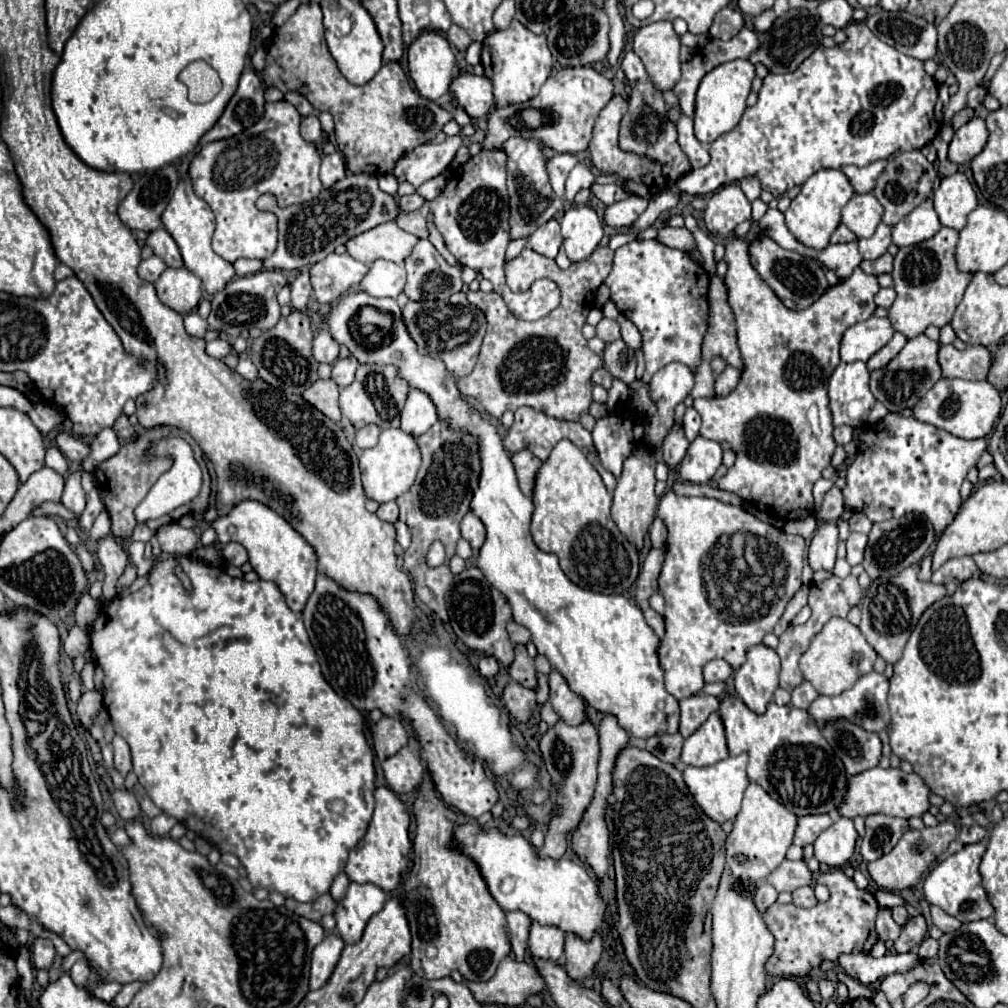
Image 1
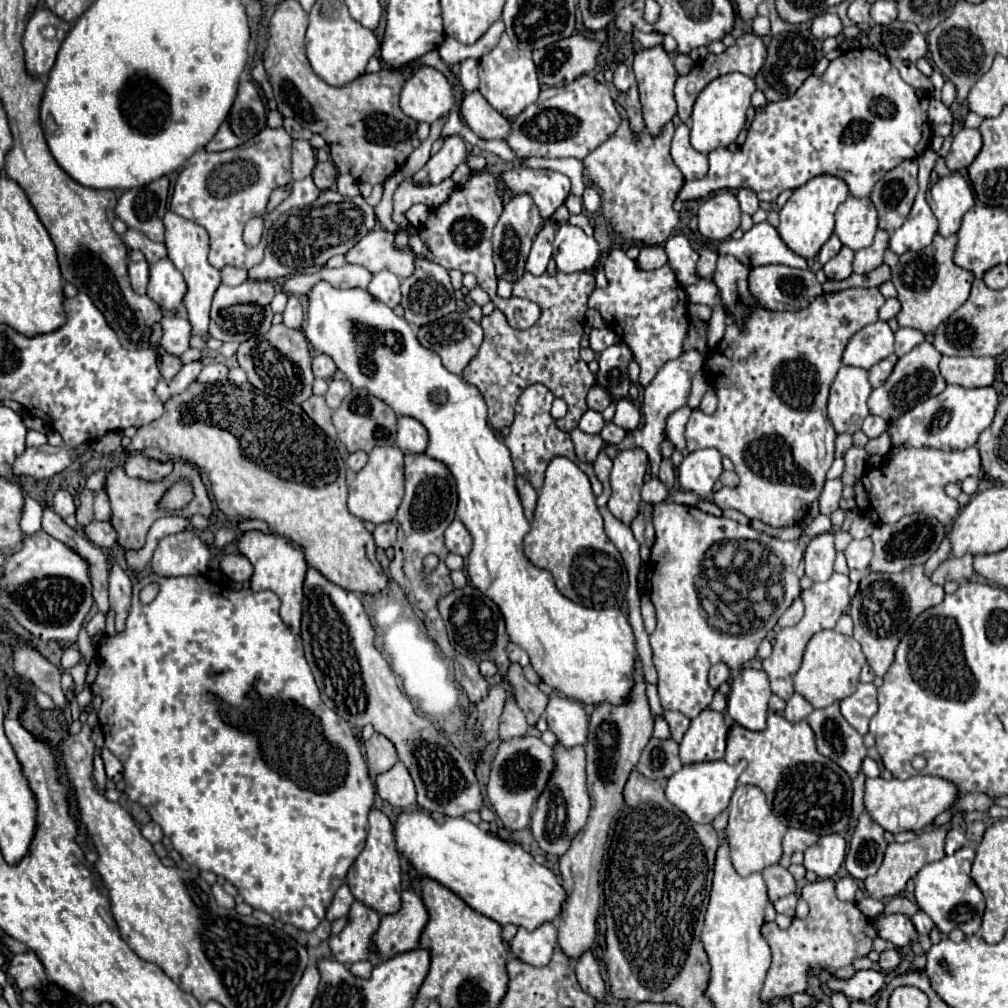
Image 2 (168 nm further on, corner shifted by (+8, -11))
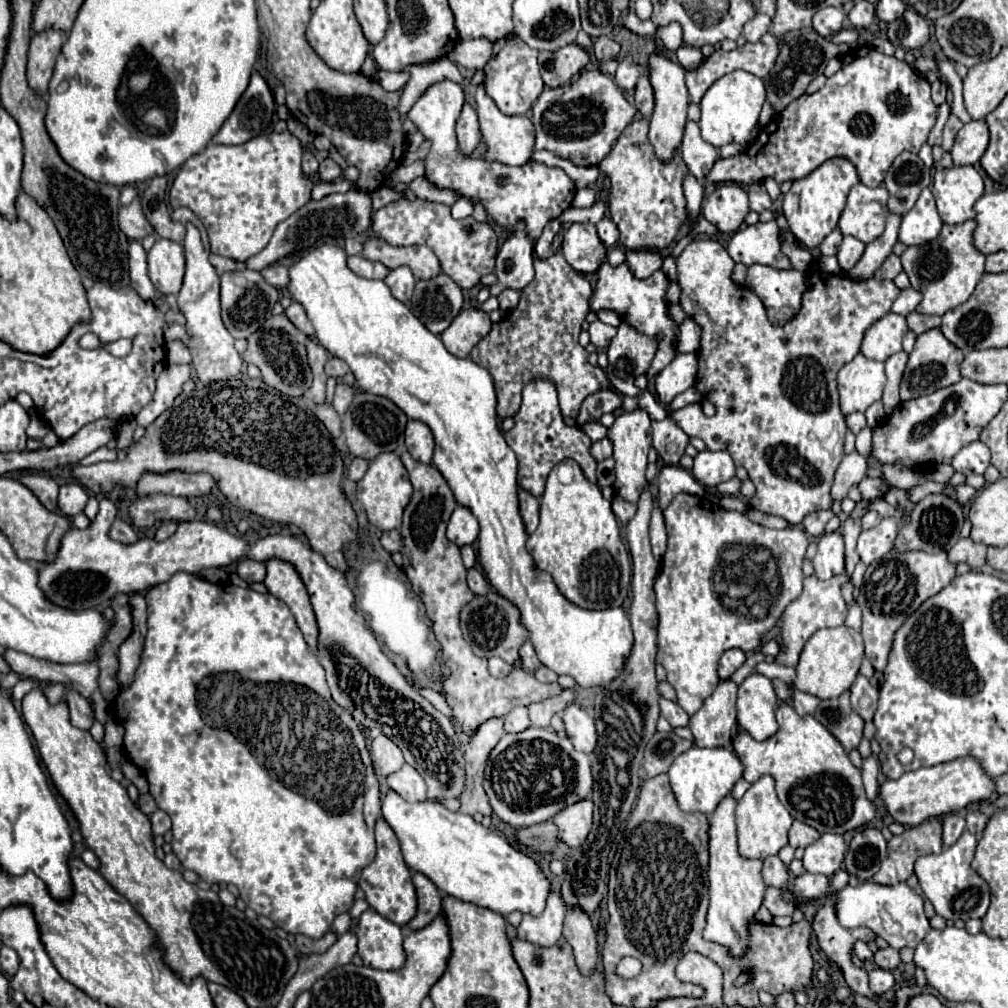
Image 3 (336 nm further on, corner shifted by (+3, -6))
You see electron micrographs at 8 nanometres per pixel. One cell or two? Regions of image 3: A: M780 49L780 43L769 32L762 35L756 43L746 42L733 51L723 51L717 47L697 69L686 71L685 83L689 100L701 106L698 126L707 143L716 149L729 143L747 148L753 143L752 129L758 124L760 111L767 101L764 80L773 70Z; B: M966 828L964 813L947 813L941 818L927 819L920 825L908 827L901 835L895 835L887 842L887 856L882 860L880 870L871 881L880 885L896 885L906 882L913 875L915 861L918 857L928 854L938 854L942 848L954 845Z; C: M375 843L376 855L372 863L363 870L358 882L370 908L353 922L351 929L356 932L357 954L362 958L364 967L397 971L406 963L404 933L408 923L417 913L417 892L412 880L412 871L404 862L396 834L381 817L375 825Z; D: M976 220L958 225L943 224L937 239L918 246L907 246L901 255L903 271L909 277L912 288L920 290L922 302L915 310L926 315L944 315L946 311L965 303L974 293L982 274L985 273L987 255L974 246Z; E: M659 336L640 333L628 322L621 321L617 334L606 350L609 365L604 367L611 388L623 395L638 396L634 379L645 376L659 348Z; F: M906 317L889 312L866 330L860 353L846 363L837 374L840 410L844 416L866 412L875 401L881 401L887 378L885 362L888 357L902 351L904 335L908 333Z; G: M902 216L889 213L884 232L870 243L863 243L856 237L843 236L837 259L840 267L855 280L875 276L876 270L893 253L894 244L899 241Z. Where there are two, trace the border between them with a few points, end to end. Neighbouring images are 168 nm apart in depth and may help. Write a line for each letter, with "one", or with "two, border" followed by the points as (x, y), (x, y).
A: two, border (763, 80), (746, 70), (734, 69), (720, 76), (705, 91), (700, 103)
B: two, border (941, 818), (942, 833), (942, 847)
C: two, border (370, 908), (387, 918), (404, 929)
D: one
E: one
F: two, border (860, 353), (867, 358), (874, 358), (884, 362)
G: two, border (866, 244), (860, 258), (846, 271)

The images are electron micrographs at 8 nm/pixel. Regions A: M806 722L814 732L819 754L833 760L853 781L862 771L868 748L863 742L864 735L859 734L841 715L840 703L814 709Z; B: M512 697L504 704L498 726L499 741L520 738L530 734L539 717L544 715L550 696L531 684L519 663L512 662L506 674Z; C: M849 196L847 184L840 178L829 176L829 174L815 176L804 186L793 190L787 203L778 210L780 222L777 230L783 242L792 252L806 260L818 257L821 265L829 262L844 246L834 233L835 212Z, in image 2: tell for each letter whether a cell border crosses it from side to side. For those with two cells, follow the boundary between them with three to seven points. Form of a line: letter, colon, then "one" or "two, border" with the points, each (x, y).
A: one
B: two, border (512, 697), (523, 713), (531, 728)
C: two, border (834, 233), (820, 247), (818, 256)

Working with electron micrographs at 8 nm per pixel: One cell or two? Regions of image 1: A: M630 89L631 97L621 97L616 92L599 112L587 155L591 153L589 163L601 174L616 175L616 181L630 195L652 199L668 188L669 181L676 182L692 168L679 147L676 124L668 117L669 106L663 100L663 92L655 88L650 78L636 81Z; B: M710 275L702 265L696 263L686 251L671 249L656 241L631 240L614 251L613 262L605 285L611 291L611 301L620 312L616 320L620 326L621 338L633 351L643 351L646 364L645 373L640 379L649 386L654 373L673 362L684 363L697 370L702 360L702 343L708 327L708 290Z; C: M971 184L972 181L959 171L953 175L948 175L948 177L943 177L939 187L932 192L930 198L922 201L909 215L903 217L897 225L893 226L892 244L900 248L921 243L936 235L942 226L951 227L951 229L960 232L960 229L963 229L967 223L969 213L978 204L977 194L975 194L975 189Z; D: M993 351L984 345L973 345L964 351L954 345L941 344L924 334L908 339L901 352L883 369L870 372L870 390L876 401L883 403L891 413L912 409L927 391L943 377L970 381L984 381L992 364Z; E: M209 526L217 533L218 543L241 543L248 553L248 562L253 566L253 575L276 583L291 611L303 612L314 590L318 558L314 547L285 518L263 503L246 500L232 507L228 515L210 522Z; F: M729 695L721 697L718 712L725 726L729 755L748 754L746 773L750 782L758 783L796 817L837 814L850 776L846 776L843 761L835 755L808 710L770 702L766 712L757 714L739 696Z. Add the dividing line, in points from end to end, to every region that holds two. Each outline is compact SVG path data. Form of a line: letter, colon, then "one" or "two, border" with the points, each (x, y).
A: two, border (627, 97), (618, 144), (624, 150), (660, 162), (662, 172), (669, 180)
B: two, border (620, 314), (641, 335), (642, 349)
C: two, border (931, 197), (934, 211), (942, 225)
D: two, border (941, 344), (937, 352), (937, 361), (943, 376)
E: one
F: one

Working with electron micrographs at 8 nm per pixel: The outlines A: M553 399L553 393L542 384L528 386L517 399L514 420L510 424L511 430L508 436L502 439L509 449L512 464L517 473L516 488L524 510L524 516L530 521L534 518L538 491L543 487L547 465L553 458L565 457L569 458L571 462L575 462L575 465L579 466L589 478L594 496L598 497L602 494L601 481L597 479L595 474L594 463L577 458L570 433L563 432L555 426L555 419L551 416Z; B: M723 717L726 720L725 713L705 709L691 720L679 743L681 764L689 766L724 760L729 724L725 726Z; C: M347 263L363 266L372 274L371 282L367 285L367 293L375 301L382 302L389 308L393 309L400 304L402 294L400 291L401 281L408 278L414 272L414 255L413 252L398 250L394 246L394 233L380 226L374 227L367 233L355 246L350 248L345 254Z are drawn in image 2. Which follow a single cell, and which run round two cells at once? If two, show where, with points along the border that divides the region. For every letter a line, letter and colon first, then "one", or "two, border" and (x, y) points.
A: two, border (517, 475), (522, 475), (537, 491)
B: one
C: two, border (372, 274), (386, 269), (401, 279)

